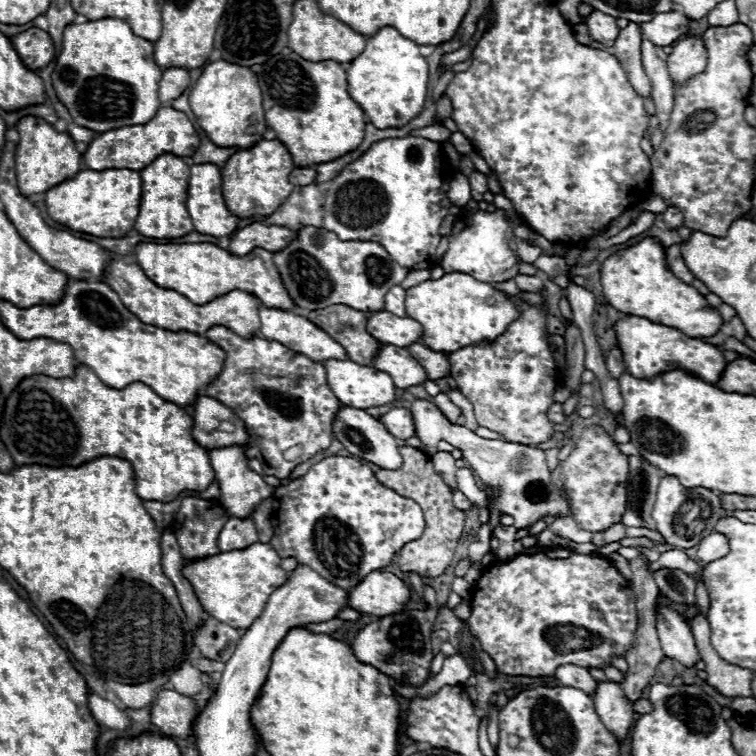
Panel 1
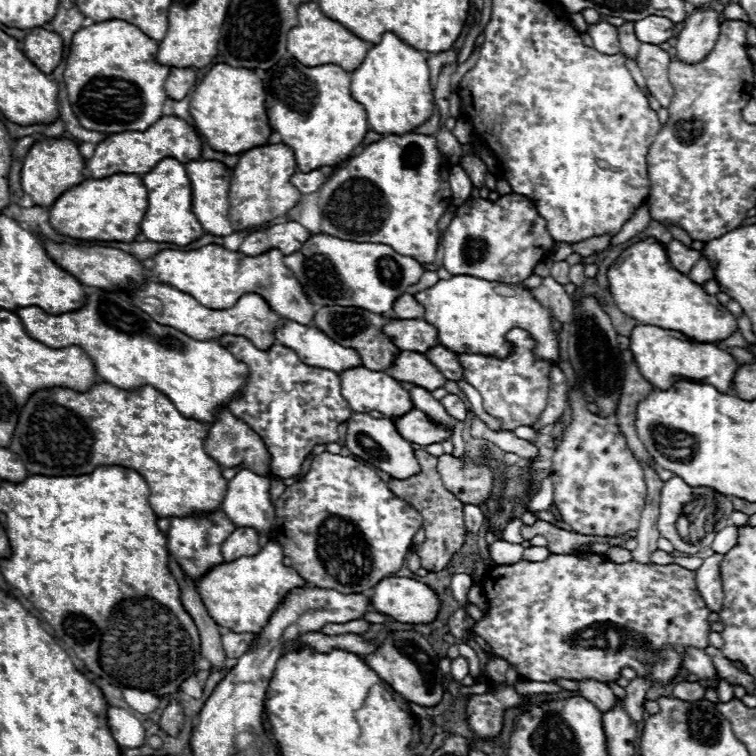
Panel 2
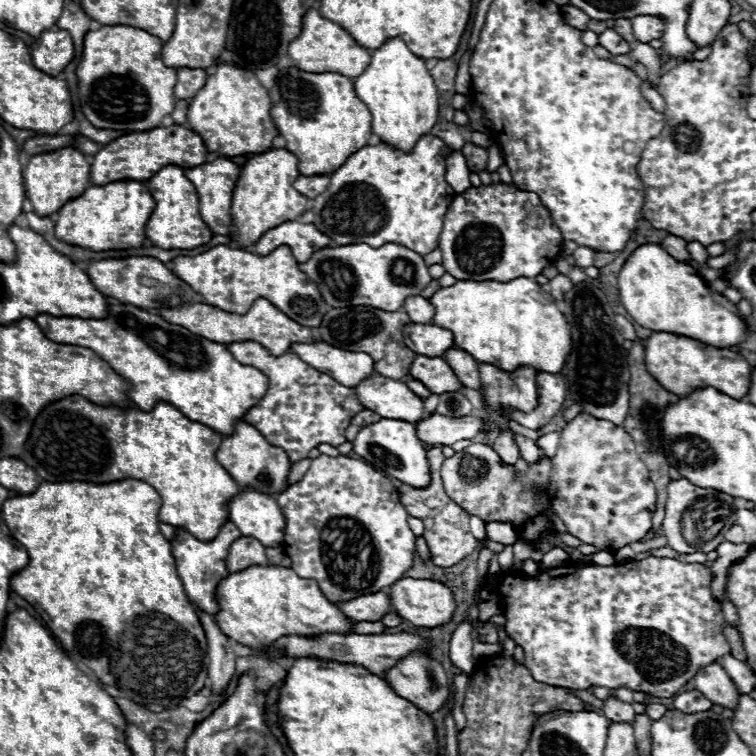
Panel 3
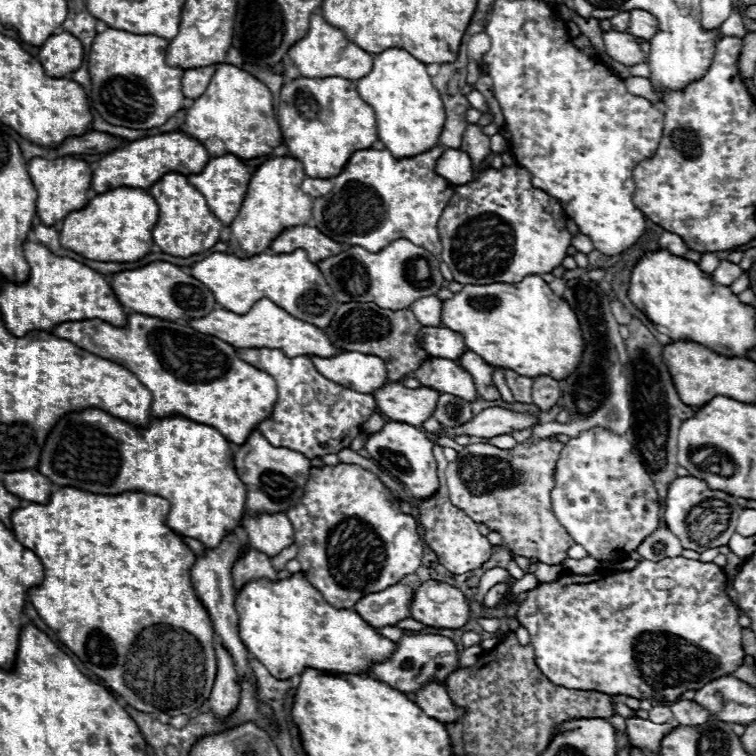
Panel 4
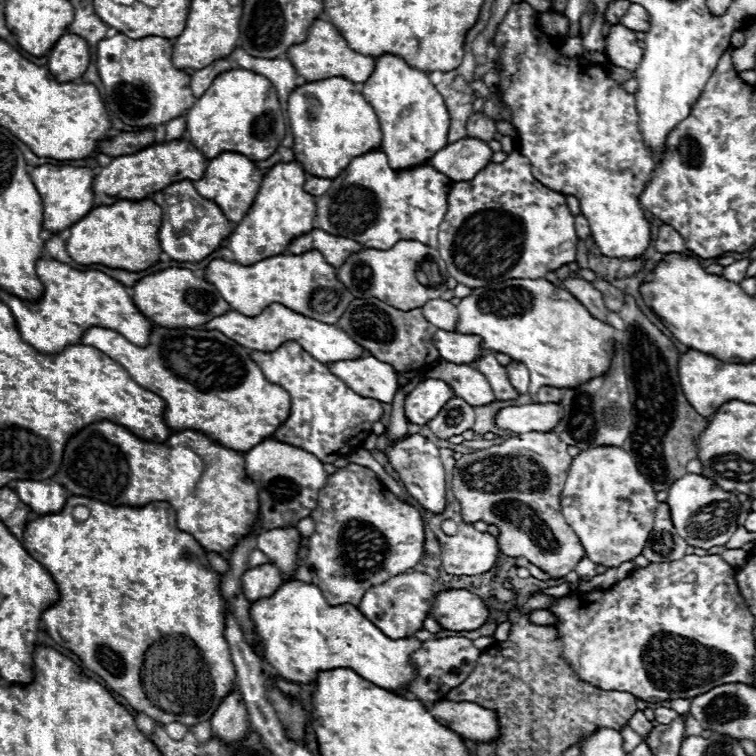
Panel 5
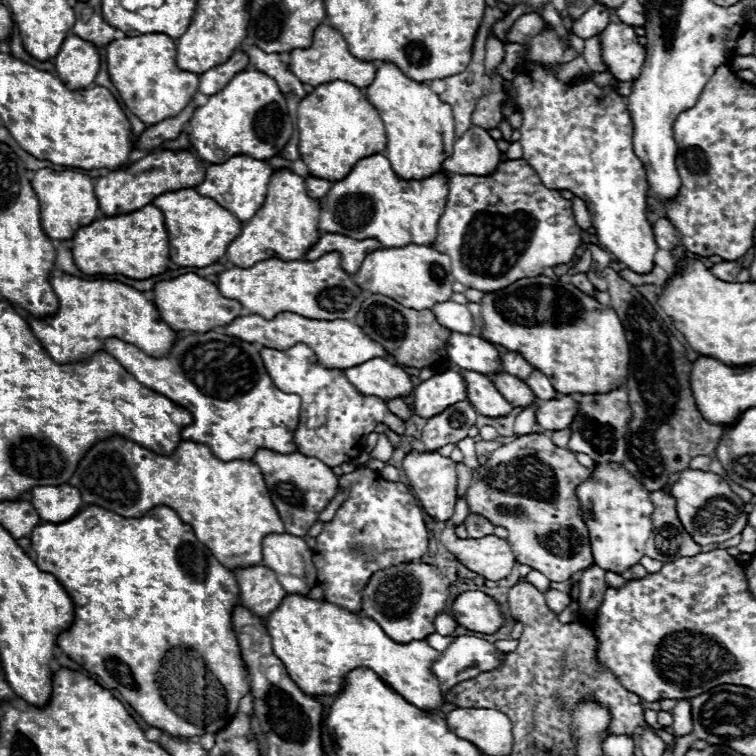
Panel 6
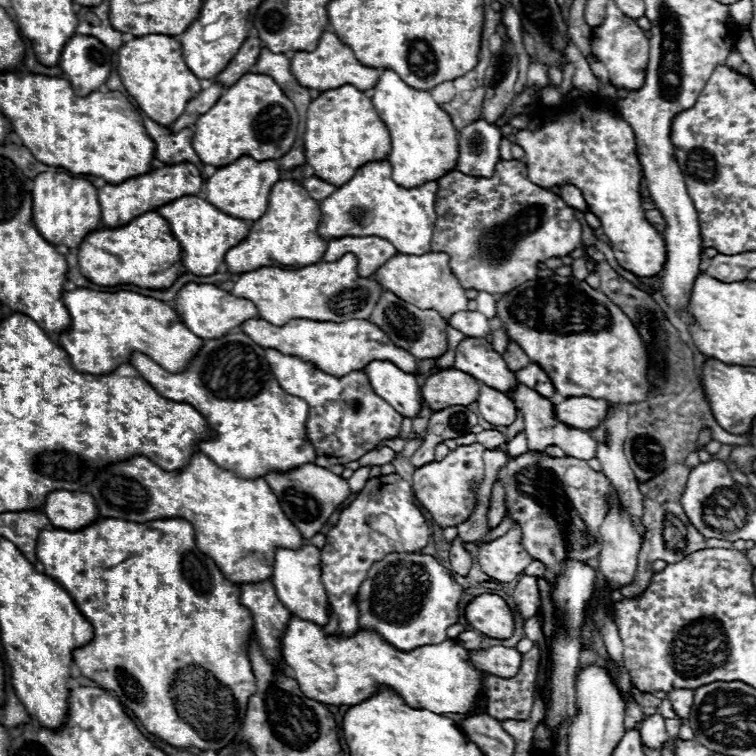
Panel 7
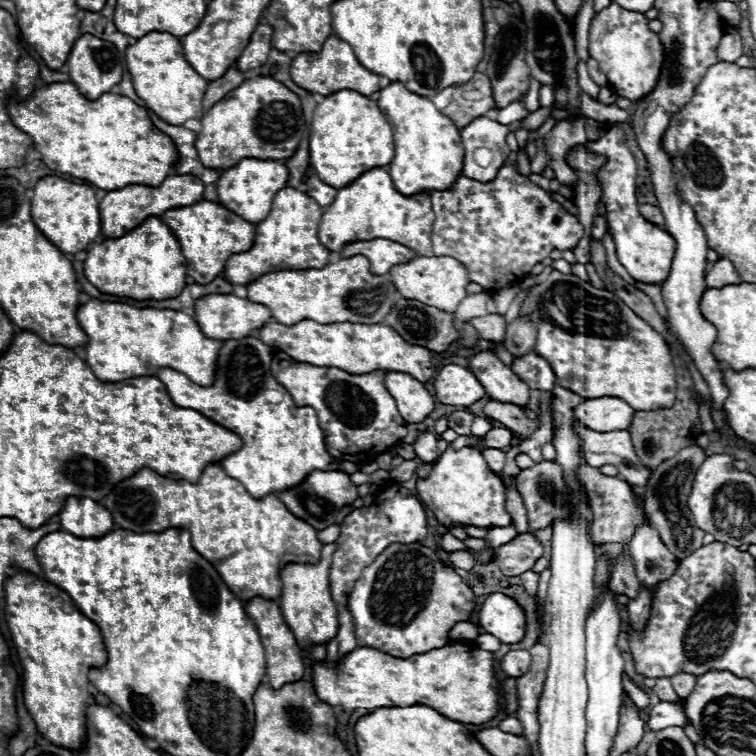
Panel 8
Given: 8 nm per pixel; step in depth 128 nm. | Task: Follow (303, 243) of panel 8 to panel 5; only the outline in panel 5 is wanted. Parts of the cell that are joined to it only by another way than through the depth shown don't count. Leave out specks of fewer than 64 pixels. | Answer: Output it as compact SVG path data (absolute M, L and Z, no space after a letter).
M280 162L266 172L252 210L228 236L228 248L234 252L234 260L238 264L250 266L264 258L286 254L288 242L292 242L296 234L306 234L308 230L316 228L316 200L312 194L304 192L306 178L308 174L298 162Z

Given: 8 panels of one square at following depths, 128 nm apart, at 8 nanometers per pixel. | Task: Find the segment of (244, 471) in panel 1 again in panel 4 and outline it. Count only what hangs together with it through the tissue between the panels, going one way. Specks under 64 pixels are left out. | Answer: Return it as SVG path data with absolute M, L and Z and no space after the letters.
M286 514L244 516L242 528L248 532L248 542L270 558L294 542L294 530Z

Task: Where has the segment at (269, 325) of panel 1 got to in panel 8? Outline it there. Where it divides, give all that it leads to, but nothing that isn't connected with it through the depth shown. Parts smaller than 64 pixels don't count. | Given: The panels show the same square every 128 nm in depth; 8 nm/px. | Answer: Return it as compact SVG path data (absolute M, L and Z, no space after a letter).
M386 372L386 388L394 396L402 418L410 424L424 422L434 412L436 400L422 382L402 372Z

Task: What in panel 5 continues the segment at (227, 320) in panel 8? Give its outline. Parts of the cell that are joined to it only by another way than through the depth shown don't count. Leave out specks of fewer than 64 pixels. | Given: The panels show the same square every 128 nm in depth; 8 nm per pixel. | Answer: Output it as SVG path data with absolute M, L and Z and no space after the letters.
M168 268L158 274L146 276L136 282L132 292L132 300L140 308L140 312L166 328L202 328L212 318L232 310L210 282L198 278L192 270L186 268Z

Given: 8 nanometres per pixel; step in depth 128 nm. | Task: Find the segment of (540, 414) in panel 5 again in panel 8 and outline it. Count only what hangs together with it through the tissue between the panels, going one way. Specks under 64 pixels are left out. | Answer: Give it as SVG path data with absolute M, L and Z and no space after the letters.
M612 396L584 400L574 408L574 416L578 418L578 422L596 432L628 430L634 414L636 410L628 402Z

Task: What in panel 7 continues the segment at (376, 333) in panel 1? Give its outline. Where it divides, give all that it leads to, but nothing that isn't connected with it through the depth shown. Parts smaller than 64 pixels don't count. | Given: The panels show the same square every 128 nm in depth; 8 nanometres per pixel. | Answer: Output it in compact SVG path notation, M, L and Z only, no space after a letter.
M466 338L456 348L454 368L474 376L478 382L510 396L518 386L516 374L506 366L502 356L486 338Z

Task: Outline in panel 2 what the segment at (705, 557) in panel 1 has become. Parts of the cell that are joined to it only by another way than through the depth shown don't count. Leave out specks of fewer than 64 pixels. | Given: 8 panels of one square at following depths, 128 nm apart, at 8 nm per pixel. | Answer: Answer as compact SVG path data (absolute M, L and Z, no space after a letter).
M726 526L720 530L712 542L712 550L718 554L726 554L730 548L734 548L738 542L738 528L736 526Z

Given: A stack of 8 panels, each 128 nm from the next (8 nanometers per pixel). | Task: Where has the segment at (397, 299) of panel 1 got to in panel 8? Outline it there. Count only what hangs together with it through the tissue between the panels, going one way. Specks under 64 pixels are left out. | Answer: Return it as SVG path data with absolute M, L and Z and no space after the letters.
M486 314L480 318L472 318L472 326L484 340L504 342L506 338L506 320L502 314Z

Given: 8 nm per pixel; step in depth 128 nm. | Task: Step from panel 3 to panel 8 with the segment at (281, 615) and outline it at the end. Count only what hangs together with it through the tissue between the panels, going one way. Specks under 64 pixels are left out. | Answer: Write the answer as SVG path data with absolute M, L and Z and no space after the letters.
M446 644L410 658L394 658L376 648L356 648L342 660L338 670L318 662L314 666L314 690L330 706L374 710L380 706L406 708L424 704L454 722L480 726L500 710L500 680L494 662L492 652L464 644Z

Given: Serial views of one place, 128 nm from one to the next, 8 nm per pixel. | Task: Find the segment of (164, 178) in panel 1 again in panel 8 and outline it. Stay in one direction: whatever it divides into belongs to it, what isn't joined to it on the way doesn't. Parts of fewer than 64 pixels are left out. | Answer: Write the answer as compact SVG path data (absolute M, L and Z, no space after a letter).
M202 200L194 206L168 210L166 214L160 216L160 220L174 232L176 240L180 242L182 254L188 260L188 268L190 268L188 276L192 276L194 282L198 284L208 284L214 278L218 278L220 272L224 270L226 260L236 252L250 250L256 236L254 226L250 222L246 222L232 210L208 200Z

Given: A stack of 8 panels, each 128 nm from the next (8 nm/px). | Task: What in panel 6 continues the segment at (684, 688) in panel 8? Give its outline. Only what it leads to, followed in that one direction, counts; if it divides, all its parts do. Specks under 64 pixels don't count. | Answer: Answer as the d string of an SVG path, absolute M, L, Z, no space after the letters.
M678 700L676 706L670 712L674 716L674 724L672 724L674 738L690 734L692 732L692 708L690 708L690 702L688 700Z

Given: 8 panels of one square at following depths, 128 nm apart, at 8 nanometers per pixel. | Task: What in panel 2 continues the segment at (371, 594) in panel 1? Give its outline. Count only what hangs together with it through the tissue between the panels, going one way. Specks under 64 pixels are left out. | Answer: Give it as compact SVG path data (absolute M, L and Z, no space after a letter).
M390 576L372 590L372 608L404 624L430 624L440 610L438 594L414 578Z

